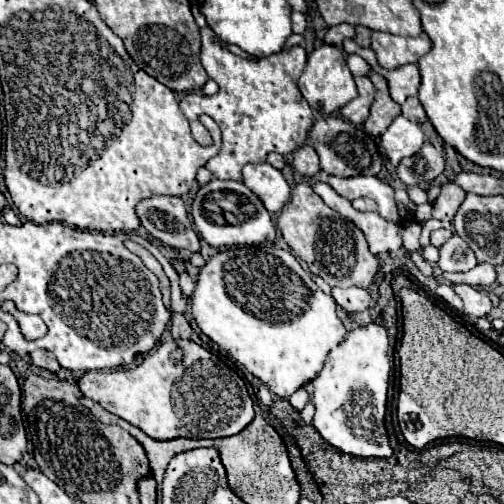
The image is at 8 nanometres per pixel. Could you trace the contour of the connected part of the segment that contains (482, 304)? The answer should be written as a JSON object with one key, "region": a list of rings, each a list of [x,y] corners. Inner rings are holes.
{"region":[[[454,284],[454,290],[464,300],[464,312],[468,316],[486,316],[492,310],[492,300],[486,290],[476,290],[468,284]]]}

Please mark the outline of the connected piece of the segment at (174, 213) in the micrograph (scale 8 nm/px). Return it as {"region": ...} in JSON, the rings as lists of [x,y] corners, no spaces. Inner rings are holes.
{"region":[[[150,196],[136,204],[142,226],[160,242],[172,248],[200,250],[198,236],[188,220],[186,206],[180,196]]]}

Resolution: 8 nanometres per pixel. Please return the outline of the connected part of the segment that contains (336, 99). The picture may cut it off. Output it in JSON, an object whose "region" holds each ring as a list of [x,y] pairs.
{"region":[[[322,44],[320,48],[316,48],[308,56],[308,64],[306,64],[306,68],[304,68],[304,72],[302,72],[302,76],[298,78],[296,84],[298,84],[298,90],[302,92],[304,100],[310,104],[310,108],[320,112],[322,116],[334,114],[344,104],[354,100],[356,94],[358,94],[354,78],[352,78],[350,70],[346,68],[344,52],[338,46],[332,46],[332,44]]]}

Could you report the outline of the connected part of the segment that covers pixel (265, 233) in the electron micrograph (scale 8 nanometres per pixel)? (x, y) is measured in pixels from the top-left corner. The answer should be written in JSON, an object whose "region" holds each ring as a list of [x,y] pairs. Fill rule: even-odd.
{"region":[[[212,178],[206,186],[200,186],[200,190],[198,190],[198,194],[196,194],[194,202],[192,202],[192,218],[194,218],[194,224],[196,224],[198,232],[200,232],[200,236],[202,236],[210,246],[216,246],[216,248],[222,248],[222,246],[252,246],[252,244],[262,244],[262,242],[266,242],[266,240],[274,240],[274,234],[276,234],[276,226],[274,226],[274,222],[272,222],[272,218],[270,218],[270,212],[264,208],[262,200],[260,200],[250,188],[246,188],[244,182],[236,182],[236,180],[218,180],[218,178]],[[212,190],[232,190],[232,192],[238,192],[238,194],[248,196],[248,200],[256,206],[256,214],[254,214],[252,218],[244,220],[244,222],[238,224],[238,226],[218,226],[218,224],[214,224],[214,222],[208,222],[208,220],[204,218],[204,214],[202,214],[202,200],[204,200],[204,196],[206,196],[208,192],[212,192]]]}

